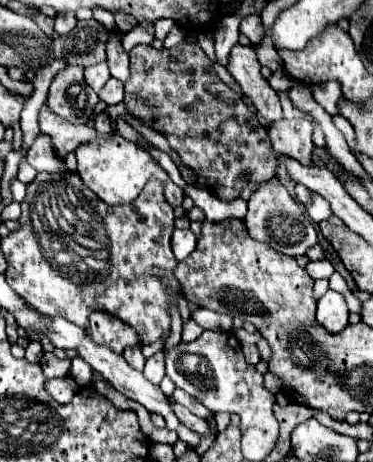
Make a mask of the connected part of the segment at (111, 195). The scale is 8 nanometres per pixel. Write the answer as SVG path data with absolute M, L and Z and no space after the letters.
M112 136L112 138L98 138L86 144L80 144L76 148L76 160L78 160L78 176L82 182L106 204L116 206L116 204L126 204L138 198L142 192L144 184L150 178L158 178L166 186L166 200L172 208L180 206L184 200L182 188L178 188L170 176L152 160L148 152L144 152L136 142L130 142L122 136Z

